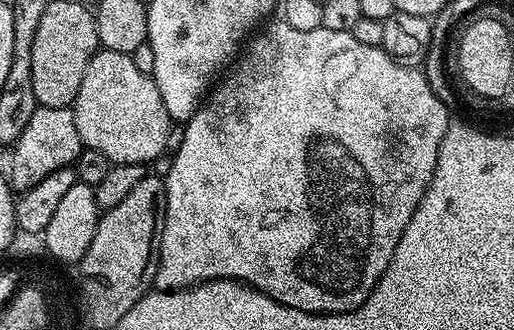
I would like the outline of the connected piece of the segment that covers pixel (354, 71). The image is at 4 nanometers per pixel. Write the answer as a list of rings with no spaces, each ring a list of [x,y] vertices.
[[[283,20],[267,26],[255,35],[256,39],[253,37],[247,43],[248,51],[246,46],[244,59],[233,68],[232,75],[207,95],[206,101],[183,127],[180,147],[174,150],[173,166],[166,175],[164,210],[168,214],[168,226],[164,236],[164,267],[160,267],[159,281],[161,286],[180,286],[185,282],[230,278],[302,312],[345,314],[364,303],[382,272],[386,272],[394,248],[398,248],[398,240],[402,240],[402,232],[406,232],[406,224],[410,224],[410,216],[414,216],[434,176],[438,148],[450,125],[450,110],[434,96],[419,69],[398,64],[381,47],[361,44],[354,40],[351,32],[330,32],[325,26],[302,32]]]

